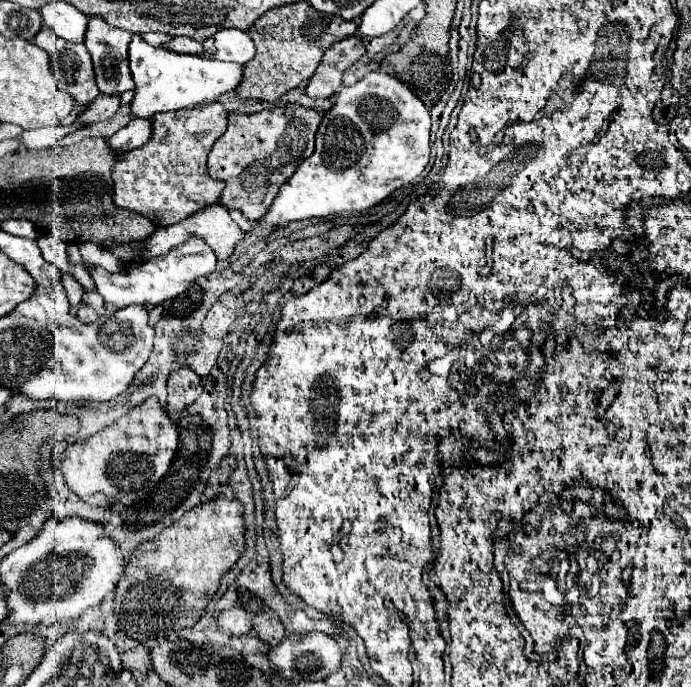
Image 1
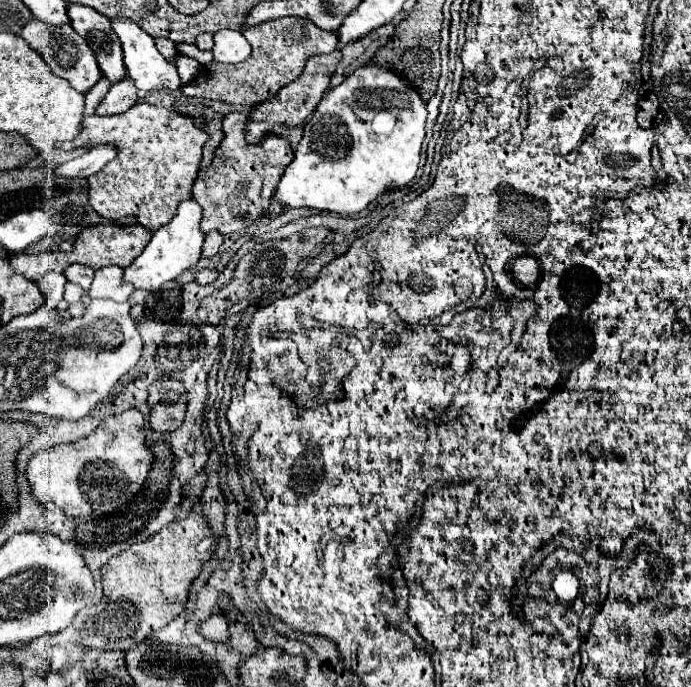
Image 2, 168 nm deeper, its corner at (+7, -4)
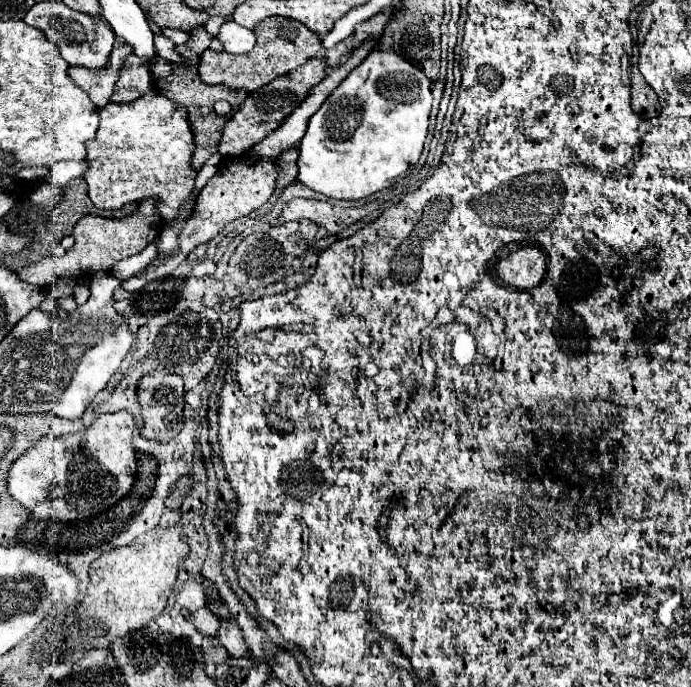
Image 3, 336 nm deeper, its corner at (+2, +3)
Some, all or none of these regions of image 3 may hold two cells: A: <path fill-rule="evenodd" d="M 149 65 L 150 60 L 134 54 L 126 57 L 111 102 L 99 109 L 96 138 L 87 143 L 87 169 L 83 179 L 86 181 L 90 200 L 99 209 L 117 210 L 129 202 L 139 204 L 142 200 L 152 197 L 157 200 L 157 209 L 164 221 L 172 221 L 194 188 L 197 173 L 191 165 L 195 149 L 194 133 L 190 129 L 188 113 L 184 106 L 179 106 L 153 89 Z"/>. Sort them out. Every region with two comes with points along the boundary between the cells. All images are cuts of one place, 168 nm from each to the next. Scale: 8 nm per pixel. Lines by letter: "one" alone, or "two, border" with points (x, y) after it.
A: two, border (152, 89), (132, 101), (111, 102)

